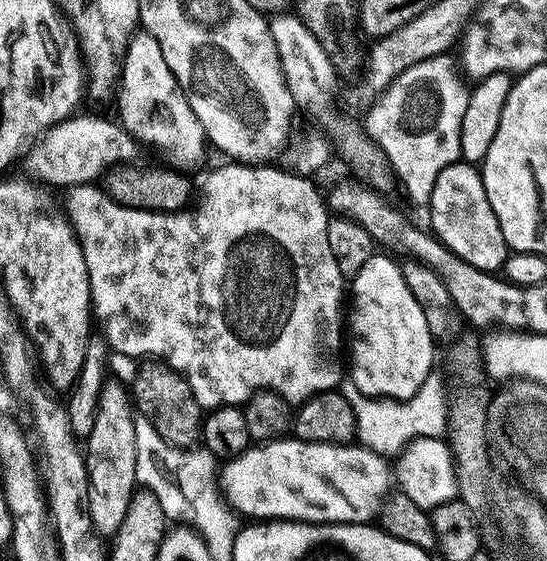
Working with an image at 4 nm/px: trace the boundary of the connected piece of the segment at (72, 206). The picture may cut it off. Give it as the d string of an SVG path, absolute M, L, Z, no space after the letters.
M241 162L222 163L226 164L212 169L203 178L202 188L200 184L202 202L198 209L196 206L193 210L136 210L117 204L101 187L94 184L75 184L65 193L64 211L82 243L82 253L88 266L92 312L97 323L98 320L102 323L101 335L105 336L107 344L117 355L119 352L122 356L146 356L142 358L153 358L179 372L188 382L196 402L203 410L242 406L250 395L263 390L280 394L291 406L298 406L303 400L311 400L322 392L335 391L344 380L344 356L343 353L342 356L338 353L344 348L344 277L340 274L340 266L336 266L336 258L332 258L332 246L328 246L328 226L332 216L323 193L321 196L317 186L310 181L313 179L305 175L295 174L281 167L268 168L272 166L255 166Z

